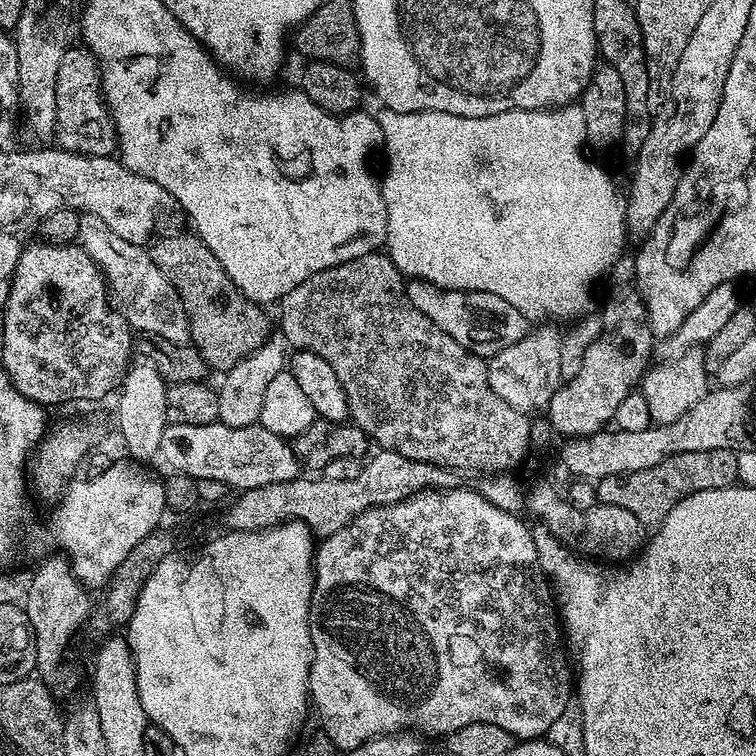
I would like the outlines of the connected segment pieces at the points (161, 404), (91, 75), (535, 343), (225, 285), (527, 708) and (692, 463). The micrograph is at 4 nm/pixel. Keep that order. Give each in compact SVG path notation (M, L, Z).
M151 362L133 363L124 373L123 381L118 389L120 405L116 412L120 415L120 436L128 447L127 455L133 460L152 462L160 454L162 434L168 427L166 418L166 390L168 384L162 374Z
M83 46L69 47L62 58L62 66L58 66L56 79L56 134L55 143L67 152L77 152L87 156L110 156L117 151L118 141L116 127L108 106L104 103L104 94L100 83L100 62Z
M548 322L541 323L529 330L518 342L506 346L506 350L494 354L487 361L490 390L511 408L517 408L525 414L533 414L539 408L540 411L547 409L550 398L560 387L560 372L564 368L564 345L561 329L556 328L559 327Z
M188 232L153 239L148 253L154 266L158 266L158 270L162 270L174 286L188 315L191 343L200 352L201 358L209 369L227 370L266 343L270 335L268 316L264 313L267 311L244 297L200 237Z
M475 487L429 488L426 492L416 492L412 496L408 496L404 500L399 500L393 504L383 504L377 508L366 510L362 514L358 514L346 526L342 526L342 530L325 536L319 541L318 547L314 552L314 579L312 582L310 610L308 611L310 638L312 639L312 665L310 666L310 678L308 679L308 695L315 715L316 712L320 715L319 727L328 735L330 742L334 742L334 746L340 749L341 753L345 754L350 750L354 750L355 747L362 746L363 743L370 742L372 739L377 739L380 736L394 735L396 732L412 731L417 734L429 732L432 736L444 738L447 737L449 732L462 730L462 726L470 726L474 722L490 722L494 726L502 726L502 730L506 730L517 741L535 740L547 734L550 726L554 726L554 722L558 722L558 718L562 718L562 710L566 710L568 701L573 699L574 696L574 672L570 667L570 656L566 651L565 641L562 639L562 624L558 619L558 609L554 603L554 593L550 587L548 577L540 569L538 550L532 537L532 528L529 525L524 525L519 520L520 518L517 513L507 512L498 506L494 506Z
M719 448L665 456L656 466L650 466L650 470L638 470L628 476L607 476L596 484L596 494L599 503L622 506L623 509L630 510L645 529L655 530L682 498L702 490L731 488L737 481L736 453L728 448Z

